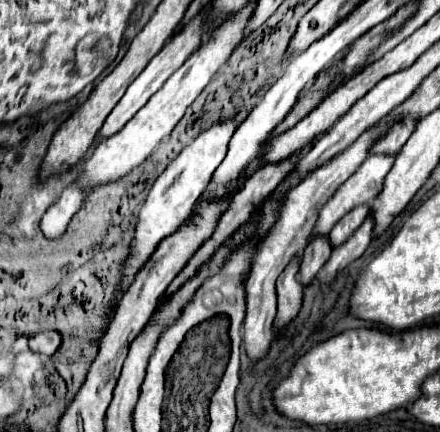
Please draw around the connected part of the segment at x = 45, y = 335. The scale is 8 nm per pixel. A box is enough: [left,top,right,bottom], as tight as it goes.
[29,331,63,357]

